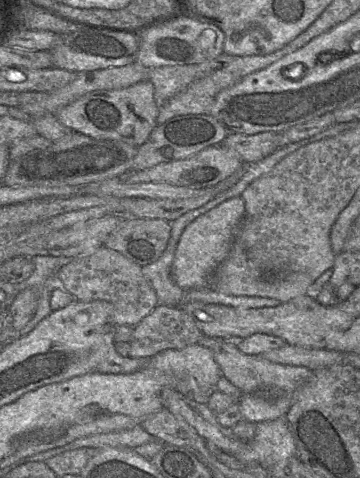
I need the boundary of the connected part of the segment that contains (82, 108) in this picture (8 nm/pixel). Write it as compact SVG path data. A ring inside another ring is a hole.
M149 80L124 89L102 90L86 94L57 112L58 120L73 132L97 140L121 141L137 148L147 141L158 125L157 116L154 87Z

